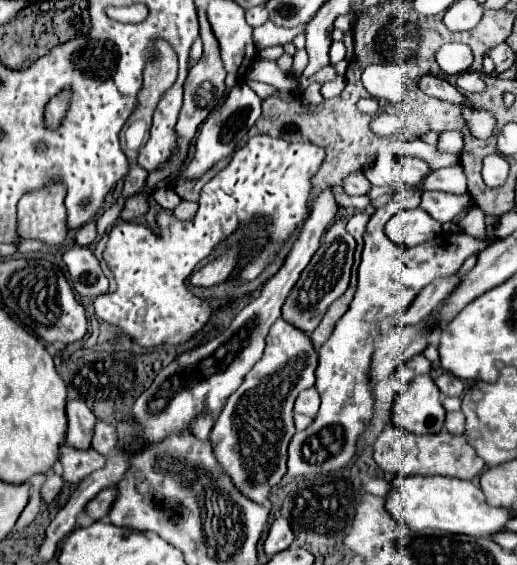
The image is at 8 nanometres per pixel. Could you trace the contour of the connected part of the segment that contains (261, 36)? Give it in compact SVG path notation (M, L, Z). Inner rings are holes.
M268 20L263 25L253 29L253 41L258 51L273 45L284 45L292 42L296 35L305 32L306 25L295 28L282 28Z

